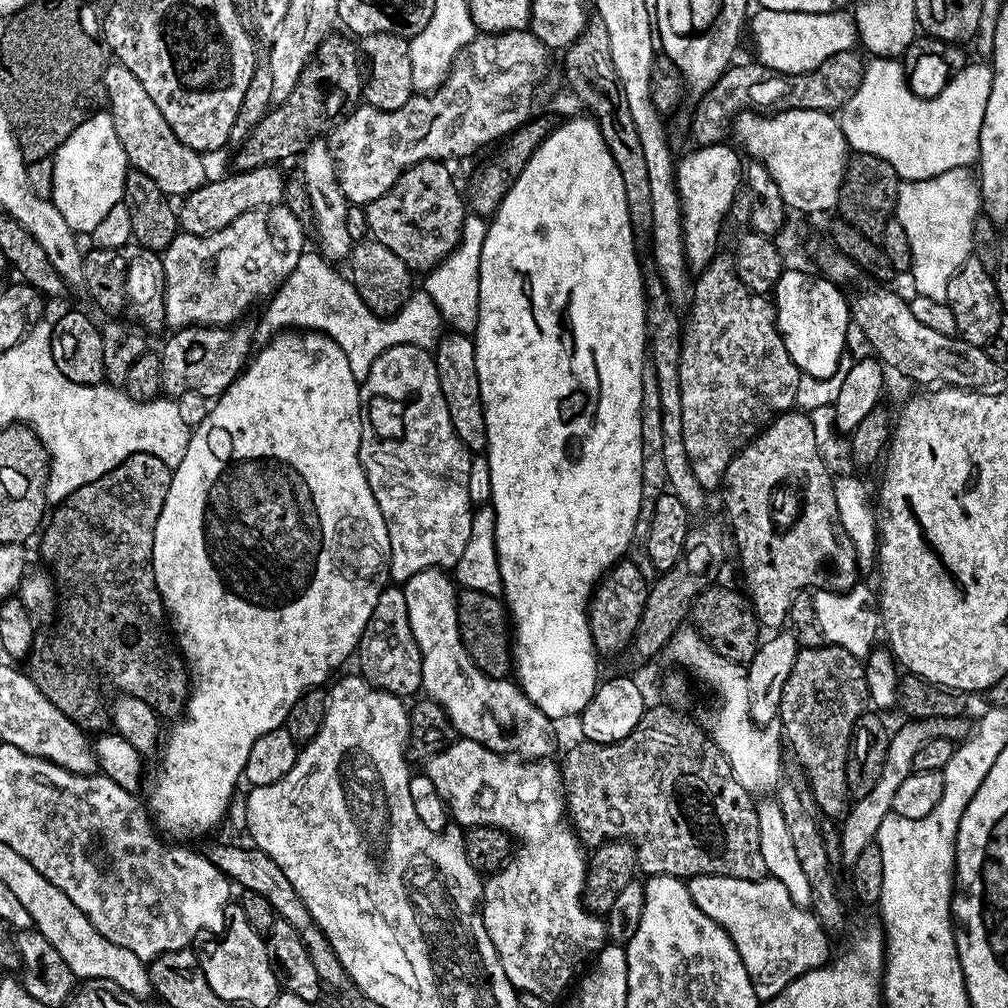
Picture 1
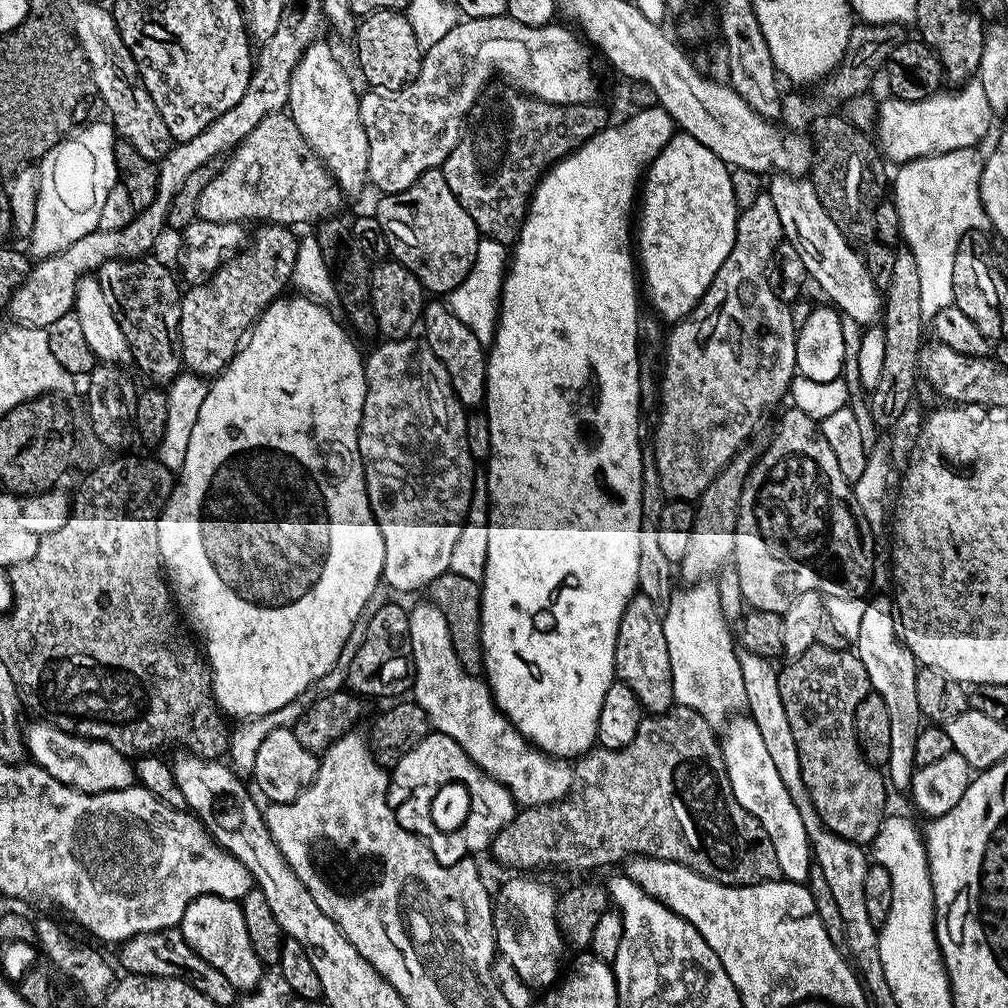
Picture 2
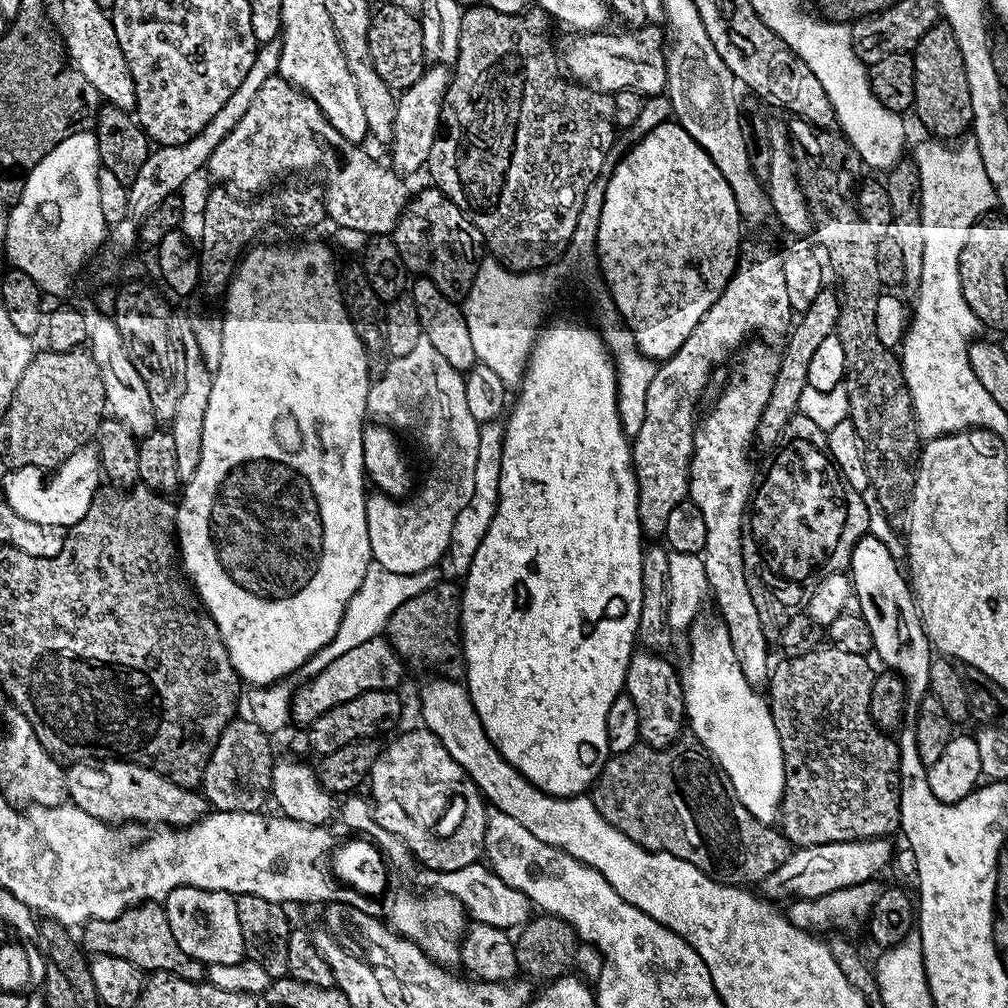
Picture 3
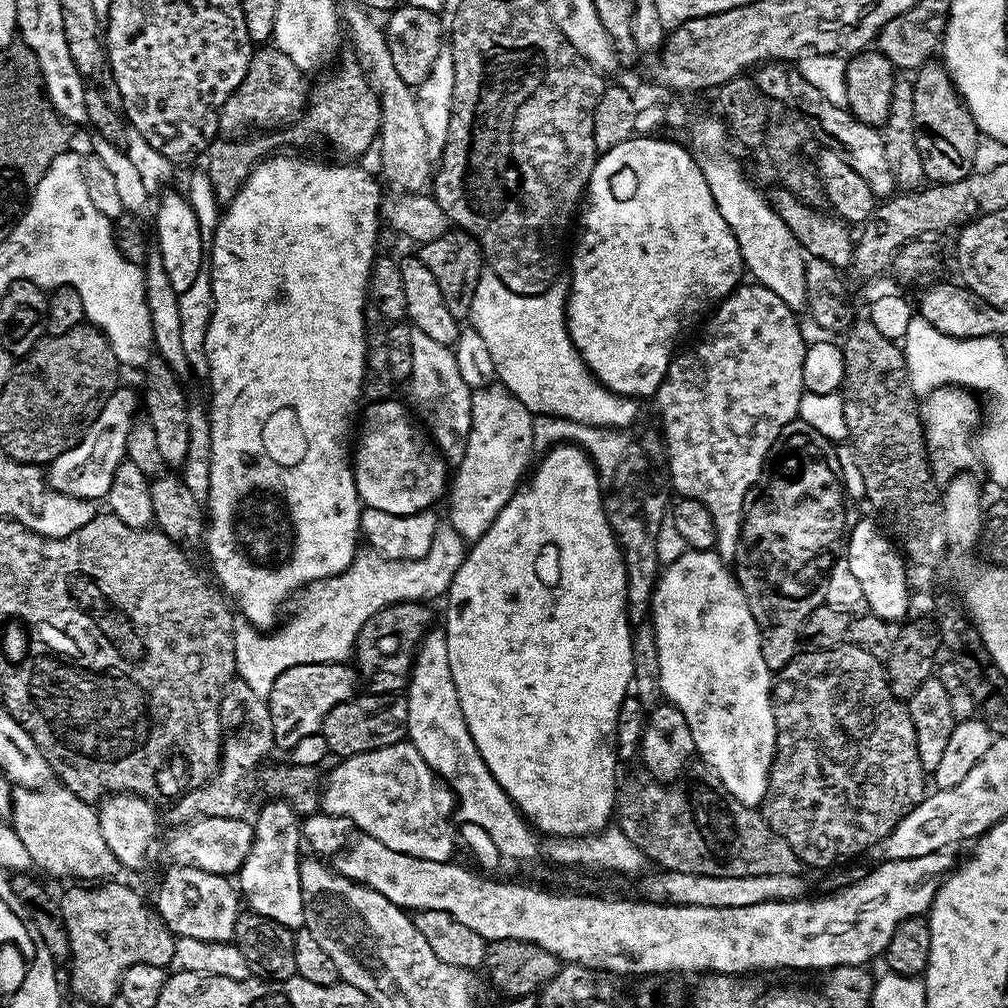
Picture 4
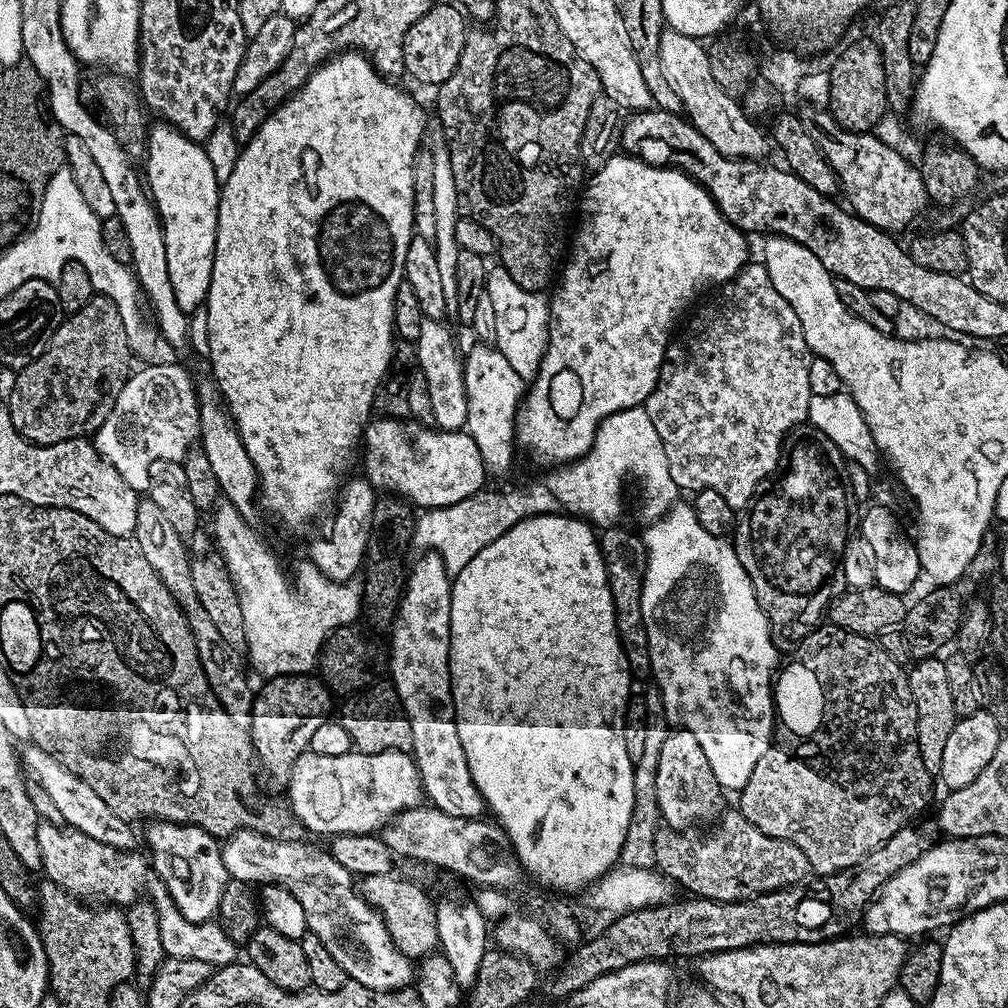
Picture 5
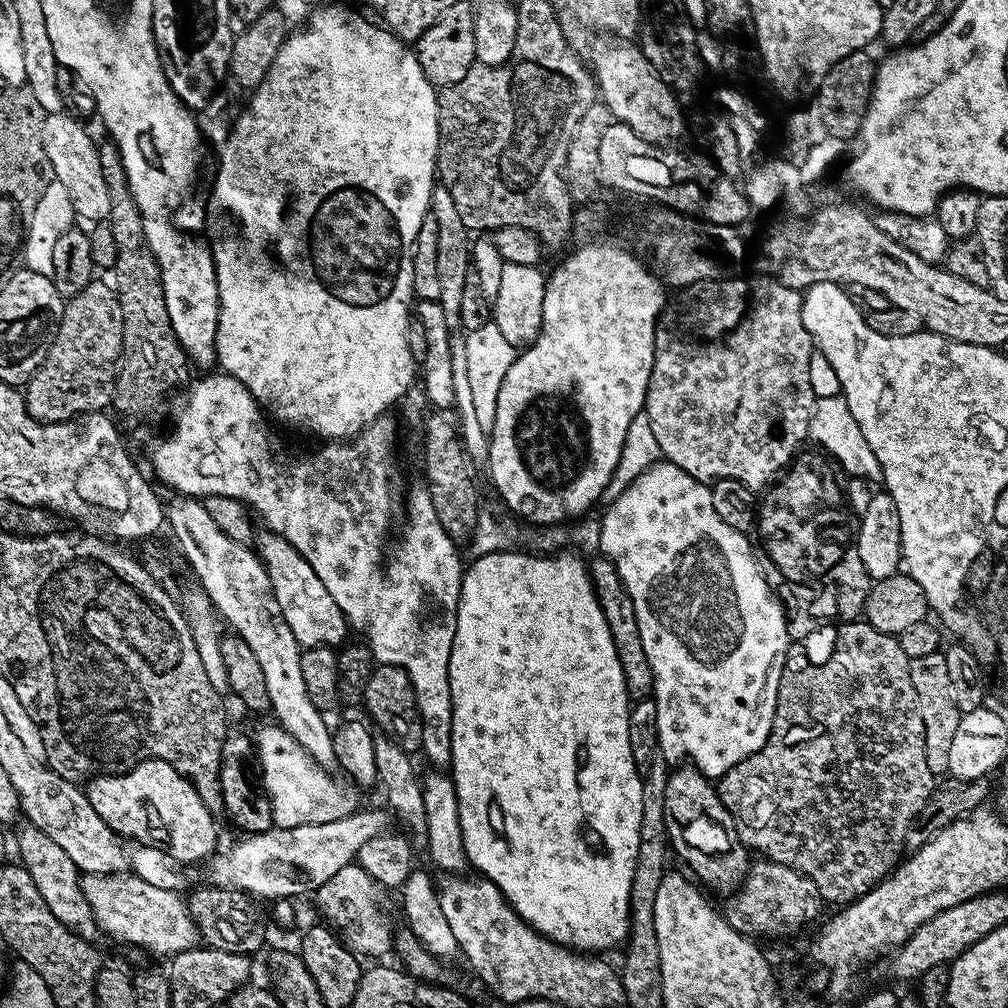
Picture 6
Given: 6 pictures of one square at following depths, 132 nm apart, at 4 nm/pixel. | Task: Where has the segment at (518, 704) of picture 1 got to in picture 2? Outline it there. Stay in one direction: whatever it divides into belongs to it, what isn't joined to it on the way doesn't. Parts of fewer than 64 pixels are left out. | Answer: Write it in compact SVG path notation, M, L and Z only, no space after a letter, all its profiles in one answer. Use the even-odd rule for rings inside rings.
M431 602L423 603L416 609L413 607L408 613L416 667L416 678L410 692L416 704L422 706L422 710L426 710L429 725L435 731L446 734L446 738L454 738L454 742L458 742L458 746L466 750L469 758L487 776L494 778L494 782L498 782L506 789L517 805L537 808L543 804L555 804L557 800L563 800L572 785L573 765L567 759L549 756L547 752L540 751L535 744L528 743L527 738L500 713L500 707L492 697L492 689L481 677L472 676L462 666L454 650L454 642L450 638L446 614L442 614L442 610L438 610L438 606L434 606Z

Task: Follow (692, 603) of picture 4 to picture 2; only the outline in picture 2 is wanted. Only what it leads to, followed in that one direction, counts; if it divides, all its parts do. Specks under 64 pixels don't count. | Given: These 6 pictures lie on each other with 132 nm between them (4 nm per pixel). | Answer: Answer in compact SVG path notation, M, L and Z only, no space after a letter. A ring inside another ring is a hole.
M734 715L724 724L720 752L724 756L734 798L738 798L741 806L750 814L754 814L754 818L758 818L762 830L766 830L774 846L774 854L778 857L781 877L793 880L795 884L805 883L814 867L806 826L802 826L802 814L798 814L798 806L794 806L790 790L786 790L782 778L778 775L778 769L774 767L774 761L766 751L762 733L759 732L758 726L754 726L751 716Z

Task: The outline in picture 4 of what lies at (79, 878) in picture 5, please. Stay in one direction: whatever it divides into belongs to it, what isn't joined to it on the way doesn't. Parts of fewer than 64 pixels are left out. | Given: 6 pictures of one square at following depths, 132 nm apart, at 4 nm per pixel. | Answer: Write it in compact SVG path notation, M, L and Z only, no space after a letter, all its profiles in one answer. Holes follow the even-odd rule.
M67 786L43 787L39 790L20 790L12 800L13 827L22 838L22 846L32 856L37 865L41 864L48 872L56 876L68 876L73 872L76 876L104 876L100 878L112 878L116 871L121 871L122 865L111 852L103 837L102 826L99 824L99 814L95 807L87 803L87 799L81 798L75 792L70 791Z

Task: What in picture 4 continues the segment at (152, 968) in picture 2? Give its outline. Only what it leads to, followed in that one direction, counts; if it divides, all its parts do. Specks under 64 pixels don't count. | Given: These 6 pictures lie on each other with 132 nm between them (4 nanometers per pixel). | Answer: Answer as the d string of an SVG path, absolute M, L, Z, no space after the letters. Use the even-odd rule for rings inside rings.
M104 882L101 888L72 888L68 892L68 904L66 903L66 919L68 922L68 937L70 938L70 965L72 964L72 992L80 1000L85 1000L88 1004L101 1004L107 1006L111 1000L116 997L120 990L120 983L124 977L124 972L130 970L130 966L138 966L139 964L149 964L150 966L158 966L167 969L168 963L177 959L176 941L177 937L173 936L172 931L166 926L166 922L160 917L159 912L151 903L148 904L131 888L128 884L112 884L116 882Z

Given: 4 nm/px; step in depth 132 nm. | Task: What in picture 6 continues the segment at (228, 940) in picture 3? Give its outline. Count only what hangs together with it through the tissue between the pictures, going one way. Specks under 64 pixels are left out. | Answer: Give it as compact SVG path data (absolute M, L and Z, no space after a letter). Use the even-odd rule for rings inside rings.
M146 760L126 772L101 774L87 781L86 791L90 806L98 810L98 818L102 818L102 822L106 822L106 826L112 829L117 837L152 844L171 854L184 866L194 863L195 860L207 861L217 851L217 817L203 804L193 781L181 776L180 772L166 761Z

